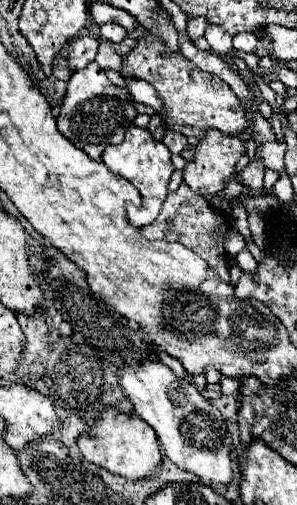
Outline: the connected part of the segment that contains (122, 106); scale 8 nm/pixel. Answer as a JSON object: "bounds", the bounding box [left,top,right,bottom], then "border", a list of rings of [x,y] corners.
{"bounds":[58,61,138,161],"border":[[[90,61],[84,69],[72,73],[68,81],[68,91],[58,117],[58,131],[78,149],[82,149],[90,159],[98,161],[108,145],[120,143],[124,139],[124,133],[134,125],[136,115],[138,111],[128,89],[114,85],[96,65],[96,61]]]}

